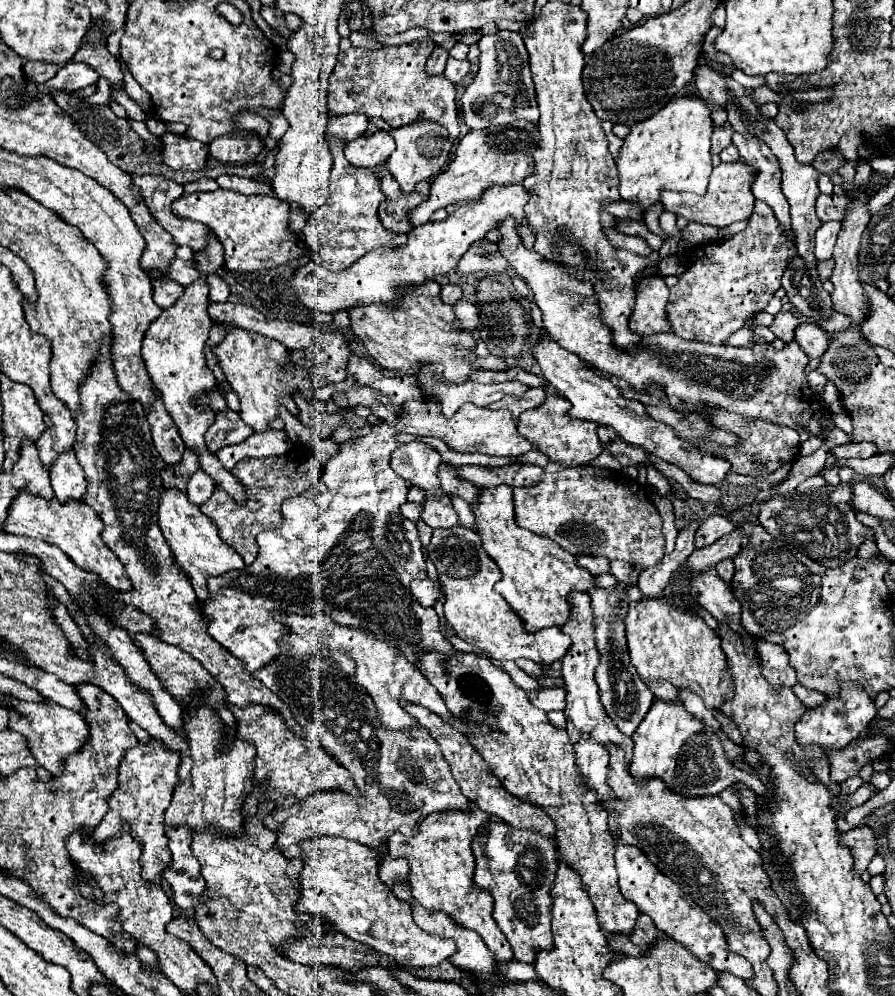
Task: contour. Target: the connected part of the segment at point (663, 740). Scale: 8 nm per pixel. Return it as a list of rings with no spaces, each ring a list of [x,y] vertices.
[[[656,700],[642,724],[632,734],[632,740],[634,758],[630,764],[630,772],[632,778],[636,778],[636,784],[648,784],[650,778],[658,778],[664,780],[664,784],[668,784],[672,792],[680,792],[680,796],[714,796],[732,782],[742,782],[758,794],[762,794],[764,790],[764,784],[756,774],[750,776],[740,768],[728,764],[728,760],[724,758],[724,748],[712,734],[712,730],[694,720],[678,702]]]

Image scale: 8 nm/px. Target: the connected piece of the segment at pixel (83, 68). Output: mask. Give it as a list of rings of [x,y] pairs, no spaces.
[[[70,62],[64,68],[60,68],[54,78],[40,84],[40,90],[50,92],[52,88],[60,88],[60,90],[74,92],[74,90],[82,90],[96,82],[98,82],[98,76],[96,76],[96,72],[92,72],[92,68],[88,68],[88,64]]]

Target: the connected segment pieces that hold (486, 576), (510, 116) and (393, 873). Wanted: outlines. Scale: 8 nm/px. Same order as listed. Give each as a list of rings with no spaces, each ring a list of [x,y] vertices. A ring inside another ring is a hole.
[[[460,524],[434,530],[428,544],[428,558],[434,562],[440,584],[444,588],[446,620],[462,640],[486,650],[492,658],[498,660],[528,658],[540,664],[552,664],[566,654],[570,638],[564,636],[560,628],[552,626],[534,634],[526,632],[520,618],[512,612],[512,608],[508,608],[508,602],[494,590],[494,584],[500,580],[500,568],[484,552],[476,530],[464,528]]]
[[[500,30],[496,34],[486,34],[478,42],[478,48],[480,48],[478,74],[460,98],[466,126],[472,130],[482,130],[490,126],[510,124],[512,120],[520,118],[538,124],[538,108],[528,66],[528,52],[524,48],[520,32]]]
[[[386,846],[384,848],[378,848],[378,852],[382,856],[382,866],[380,866],[380,878],[382,878],[382,882],[388,882],[390,884],[396,876],[408,880],[408,864],[406,864],[404,858],[400,858],[400,860],[390,858]]]

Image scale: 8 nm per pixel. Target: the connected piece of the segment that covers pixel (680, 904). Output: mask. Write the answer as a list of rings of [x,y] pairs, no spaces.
[[[608,810],[608,830],[616,848],[614,860],[616,860],[618,886],[622,896],[634,902],[642,914],[648,914],[652,918],[658,930],[666,932],[670,938],[674,938],[684,948],[688,948],[692,956],[696,956],[700,962],[710,964],[716,972],[730,972],[738,978],[752,978],[752,968],[748,960],[728,952],[722,928],[714,924],[692,900],[686,900],[680,888],[668,876],[664,876],[636,846],[620,844],[620,828],[616,826],[616,814],[618,814],[616,810]]]

